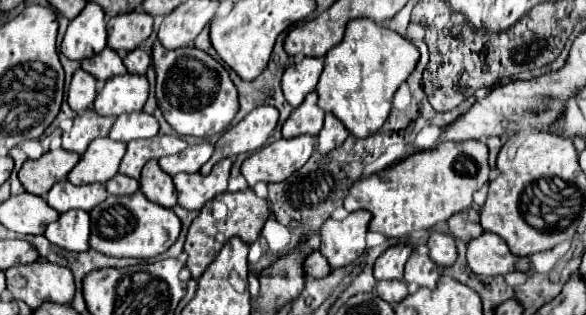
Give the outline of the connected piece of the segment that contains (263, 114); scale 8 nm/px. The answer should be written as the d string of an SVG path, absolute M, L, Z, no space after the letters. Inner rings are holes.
M258 106L244 120L224 132L216 142L214 156L200 168L200 174L210 174L212 166L228 156L238 156L244 152L260 150L278 122L278 110L274 106Z

